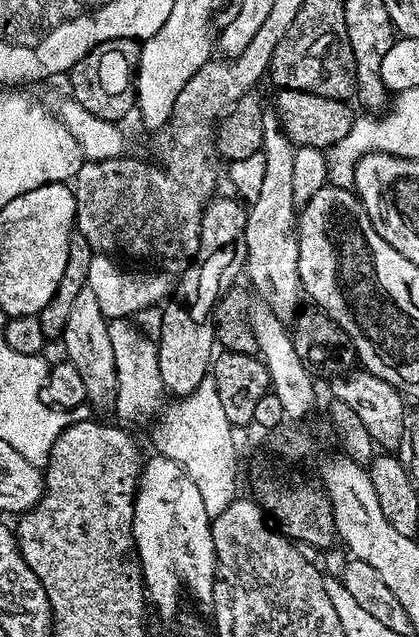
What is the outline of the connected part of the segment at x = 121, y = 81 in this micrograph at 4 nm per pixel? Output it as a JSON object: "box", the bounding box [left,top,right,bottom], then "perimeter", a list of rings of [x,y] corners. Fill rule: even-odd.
{"box":[66,39,141,124],"perimeter":[[[115,39],[106,41],[94,49],[84,53],[82,61],[78,61],[67,72],[66,80],[72,86],[71,98],[86,109],[86,113],[94,113],[94,117],[102,117],[106,121],[119,124],[128,114],[133,113],[137,95],[134,76],[140,57],[141,44],[137,40]]]}

